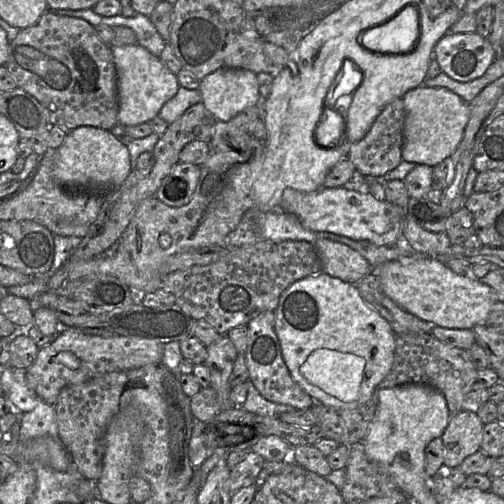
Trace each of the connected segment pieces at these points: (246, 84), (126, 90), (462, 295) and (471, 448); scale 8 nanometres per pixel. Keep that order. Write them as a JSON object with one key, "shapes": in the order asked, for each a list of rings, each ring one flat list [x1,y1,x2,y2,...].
{"shapes":[[[221,68,200,80,201,102,223,122,232,120,260,99,257,74,238,68]],[[139,44,111,46,111,50,117,74,118,124,127,127,150,122,164,104,176,95,180,87,177,75,169,70,160,57]],[[423,256,416,261,413,261,413,259,400,259,399,261,386,262,374,267,373,271,377,274,382,291,388,298,431,326,450,329,473,329,487,319,491,308,498,302,493,288,478,279,466,278,454,273,447,264,432,256]],[[460,411,451,416,441,438,444,444,444,467,458,467,463,460,481,450,483,427,478,415]]]}

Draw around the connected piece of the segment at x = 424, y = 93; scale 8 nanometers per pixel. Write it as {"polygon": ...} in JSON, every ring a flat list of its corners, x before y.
{"polygon":[[418,86,402,97,405,109,401,157,406,162,431,167,452,156,469,120,469,102,443,87]]}

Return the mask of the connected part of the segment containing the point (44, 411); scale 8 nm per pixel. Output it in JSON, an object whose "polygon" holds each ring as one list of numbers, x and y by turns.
{"polygon":[[39,400,30,412,22,415,19,441,49,436,58,440,55,406]]}

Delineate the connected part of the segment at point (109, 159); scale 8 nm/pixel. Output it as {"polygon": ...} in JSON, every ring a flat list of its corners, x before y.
{"polygon":[[82,126,68,131,63,143,55,149,53,176,60,186,70,190,117,190,131,171,127,147,107,130]]}

